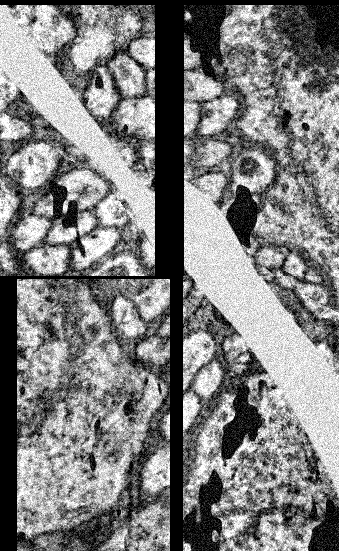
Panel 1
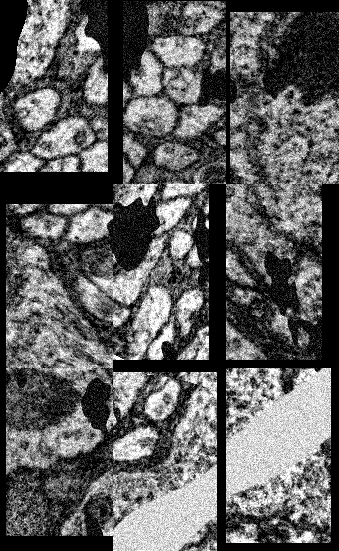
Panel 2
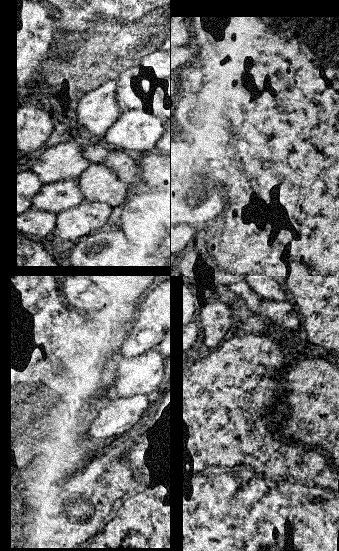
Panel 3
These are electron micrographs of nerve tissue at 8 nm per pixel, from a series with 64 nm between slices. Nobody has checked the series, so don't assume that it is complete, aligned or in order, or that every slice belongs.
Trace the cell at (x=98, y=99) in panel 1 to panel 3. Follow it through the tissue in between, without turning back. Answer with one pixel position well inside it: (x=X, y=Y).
(x=98, y=111)

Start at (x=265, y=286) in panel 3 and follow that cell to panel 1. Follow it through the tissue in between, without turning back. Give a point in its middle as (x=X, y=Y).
(x=297, y=267)

